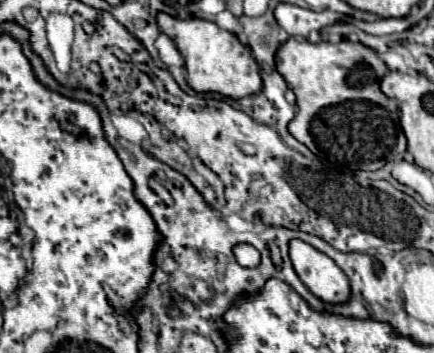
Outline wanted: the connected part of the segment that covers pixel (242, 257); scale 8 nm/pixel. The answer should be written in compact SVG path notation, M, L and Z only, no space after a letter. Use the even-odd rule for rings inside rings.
M238 244L234 248L234 254L236 254L236 260L240 266L246 266L246 268L256 268L260 264L260 254L258 250L254 250L254 246L250 244Z

